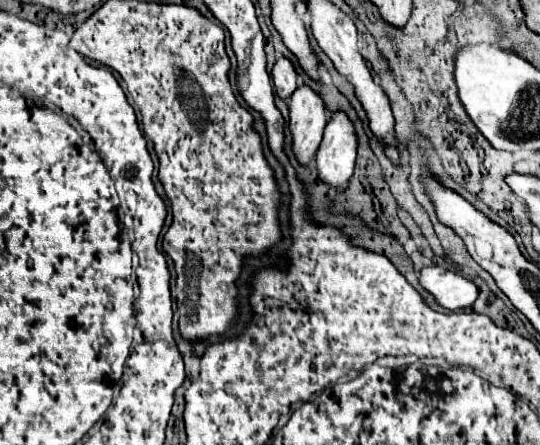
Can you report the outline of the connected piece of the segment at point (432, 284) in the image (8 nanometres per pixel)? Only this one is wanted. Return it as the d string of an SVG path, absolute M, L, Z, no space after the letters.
M441 266L423 268L419 272L419 284L435 298L439 306L451 312L469 308L479 294L479 288L471 280L459 276L453 270L443 270Z

